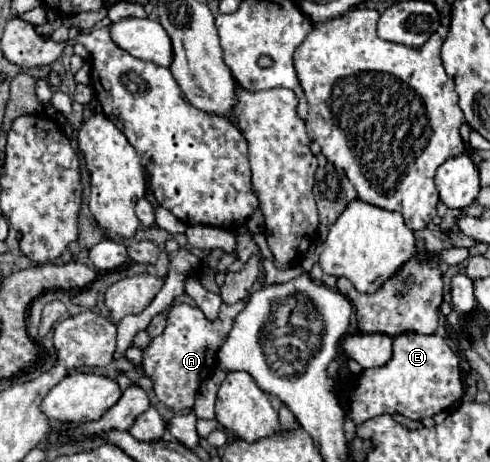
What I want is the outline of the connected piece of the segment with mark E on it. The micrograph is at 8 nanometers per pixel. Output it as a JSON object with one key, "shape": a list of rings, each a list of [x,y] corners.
{"shape":[[[402,333],[394,337],[392,359],[378,369],[364,369],[362,375],[358,375],[354,387],[342,393],[340,405],[348,411],[348,417],[358,429],[364,421],[384,413],[400,413],[414,421],[422,421],[454,407],[462,395],[464,383],[458,357],[446,345],[446,341],[440,335]]]}

